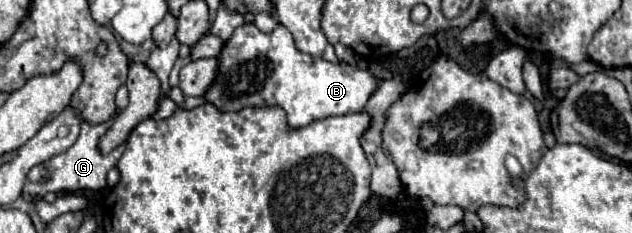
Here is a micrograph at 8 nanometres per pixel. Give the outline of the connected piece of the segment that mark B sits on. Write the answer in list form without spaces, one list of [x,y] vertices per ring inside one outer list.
[[[243,23],[217,55],[217,77],[203,99],[219,111],[281,107],[287,113],[287,127],[299,129],[317,119],[363,111],[377,85],[379,79],[369,73],[367,61],[335,65],[321,57],[301,53],[293,43],[293,35],[283,25],[277,25],[271,33],[261,33],[253,23]]]

